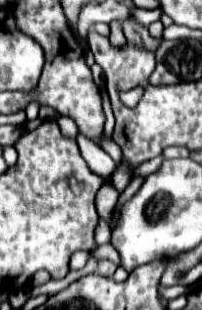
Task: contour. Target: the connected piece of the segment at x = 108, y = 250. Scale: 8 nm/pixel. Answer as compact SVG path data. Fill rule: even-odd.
M100 245L100 247L96 247L96 249L90 253L90 257L96 259L96 263L98 263L98 261L104 261L104 259L110 259L110 261L114 261L114 263L120 265L118 251L116 251L112 245Z

